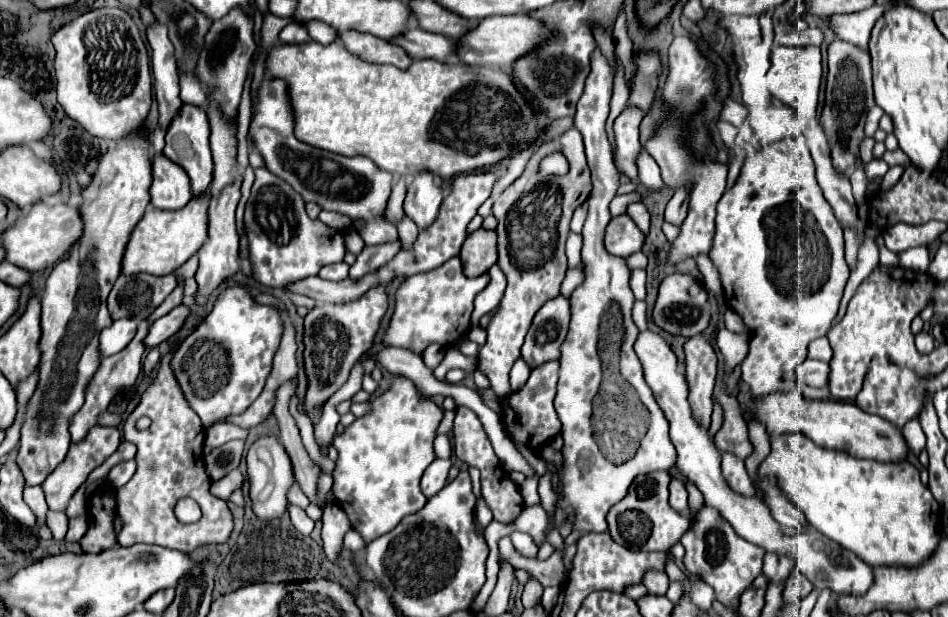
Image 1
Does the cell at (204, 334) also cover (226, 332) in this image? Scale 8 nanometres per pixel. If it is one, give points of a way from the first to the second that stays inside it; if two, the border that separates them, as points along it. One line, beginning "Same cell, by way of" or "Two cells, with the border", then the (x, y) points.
Same cell, by way of (215, 333)

